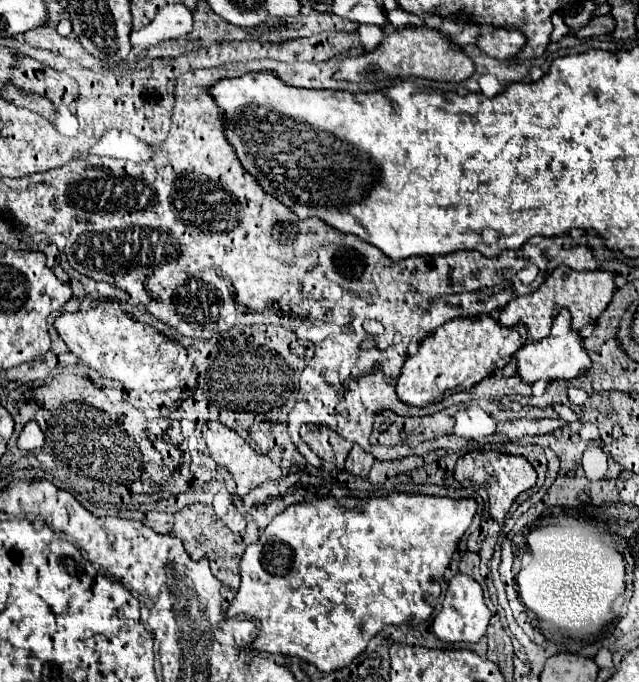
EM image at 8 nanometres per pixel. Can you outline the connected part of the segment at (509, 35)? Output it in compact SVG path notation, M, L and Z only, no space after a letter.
M497 28L493 32L483 30L483 34L477 40L477 46L491 58L511 60L525 46L525 34L521 34L519 30L507 30L507 28Z

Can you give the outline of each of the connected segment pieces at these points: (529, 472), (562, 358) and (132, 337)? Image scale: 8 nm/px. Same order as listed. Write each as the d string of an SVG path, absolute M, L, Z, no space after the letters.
M489 450L489 452L469 452L469 454L461 456L457 460L457 466L455 466L455 478L459 482L461 480L475 480L477 484L481 484L487 490L489 500L491 500L491 516L497 522L503 522L503 518L509 512L515 498L521 492L535 486L537 472L531 468L531 464L523 456L513 456L513 454Z
M563 308L557 314L551 334L547 338L543 338L541 342L529 342L517 352L517 370L519 370L521 380L525 380L527 384L533 384L543 378L551 378L551 380L575 378L575 376L587 372L589 364L593 364L593 362L589 360L589 354L585 352L581 334L571 328L571 316L569 316L567 308Z
M103 302L89 310L61 312L55 318L53 326L61 336L61 340L67 344L67 348L83 364L97 370L105 378L121 382L123 388L133 388L133 390L143 388L149 394L175 390L175 386L167 384L179 384L185 376L193 372L189 354L179 340L167 338L157 328L135 320L129 312L121 308L121 302Z

